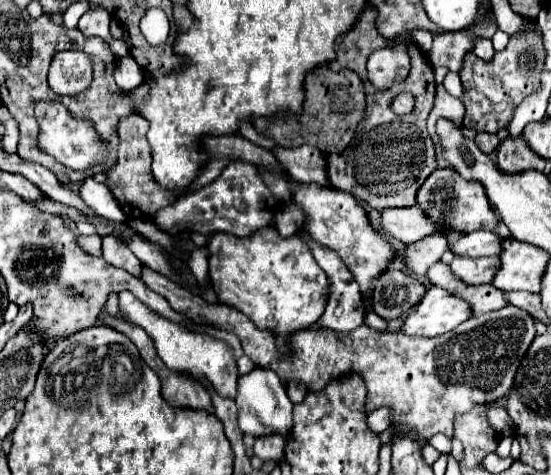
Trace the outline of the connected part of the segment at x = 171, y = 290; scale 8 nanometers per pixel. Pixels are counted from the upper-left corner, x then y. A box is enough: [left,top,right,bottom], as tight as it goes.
[141,267,535,439]

